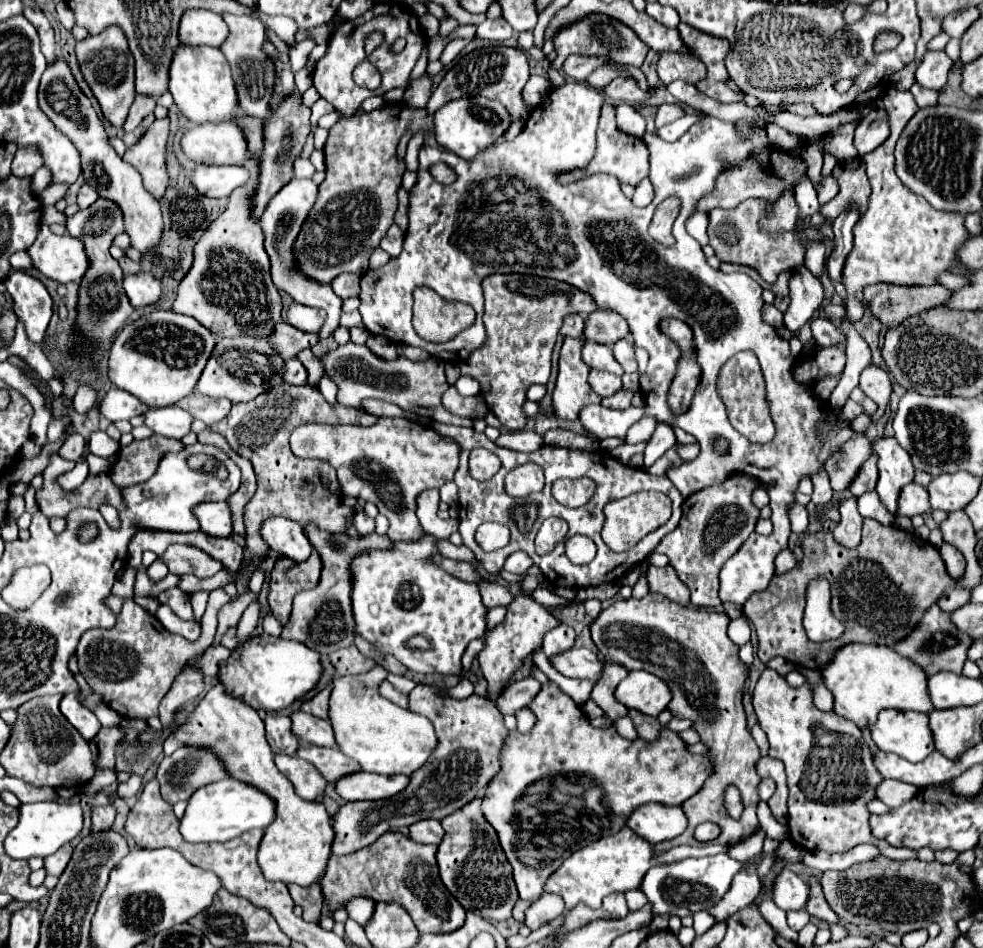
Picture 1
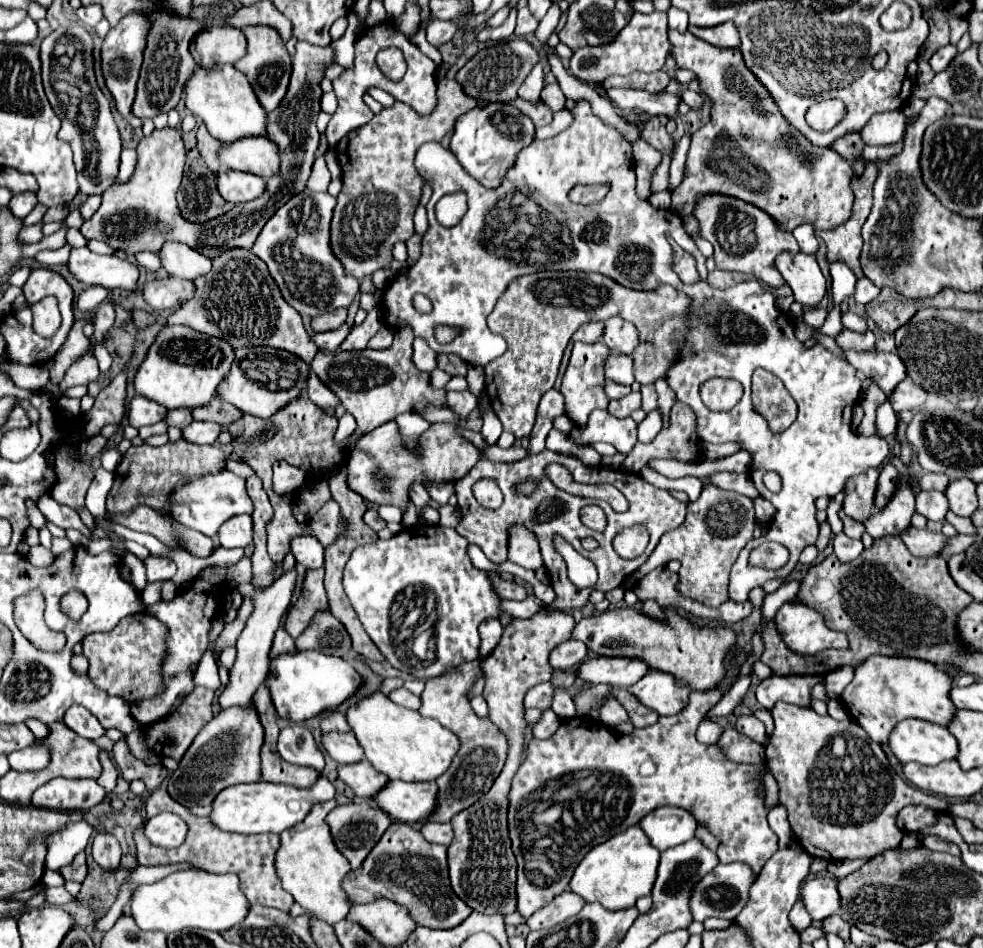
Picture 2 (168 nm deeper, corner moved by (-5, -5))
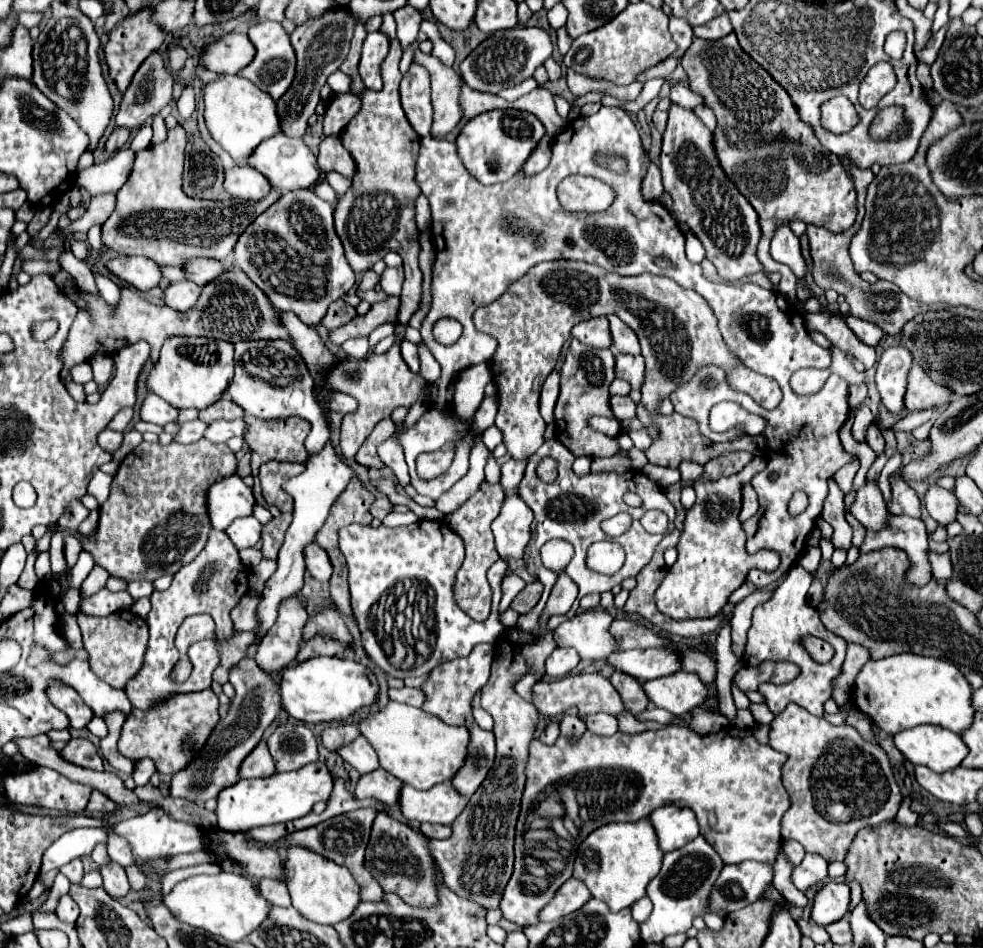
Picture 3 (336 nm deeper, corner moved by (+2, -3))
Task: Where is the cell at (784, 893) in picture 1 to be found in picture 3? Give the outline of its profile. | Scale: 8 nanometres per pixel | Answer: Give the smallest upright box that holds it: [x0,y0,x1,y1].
[811,881,849,925]

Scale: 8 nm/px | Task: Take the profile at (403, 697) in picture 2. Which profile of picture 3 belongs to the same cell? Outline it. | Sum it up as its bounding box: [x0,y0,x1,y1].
[389,687,425,707]

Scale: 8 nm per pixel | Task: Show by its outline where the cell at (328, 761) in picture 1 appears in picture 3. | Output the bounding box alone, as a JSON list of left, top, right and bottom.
[355,769,401,805]

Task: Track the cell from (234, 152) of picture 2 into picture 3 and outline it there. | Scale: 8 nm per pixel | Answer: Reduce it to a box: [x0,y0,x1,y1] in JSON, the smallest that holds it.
[249,133,325,195]

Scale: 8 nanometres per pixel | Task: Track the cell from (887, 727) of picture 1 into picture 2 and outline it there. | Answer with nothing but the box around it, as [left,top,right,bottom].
[888,719,958,765]

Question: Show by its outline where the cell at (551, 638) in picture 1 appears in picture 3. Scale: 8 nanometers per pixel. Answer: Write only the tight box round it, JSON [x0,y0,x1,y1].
[545,647,579,679]

